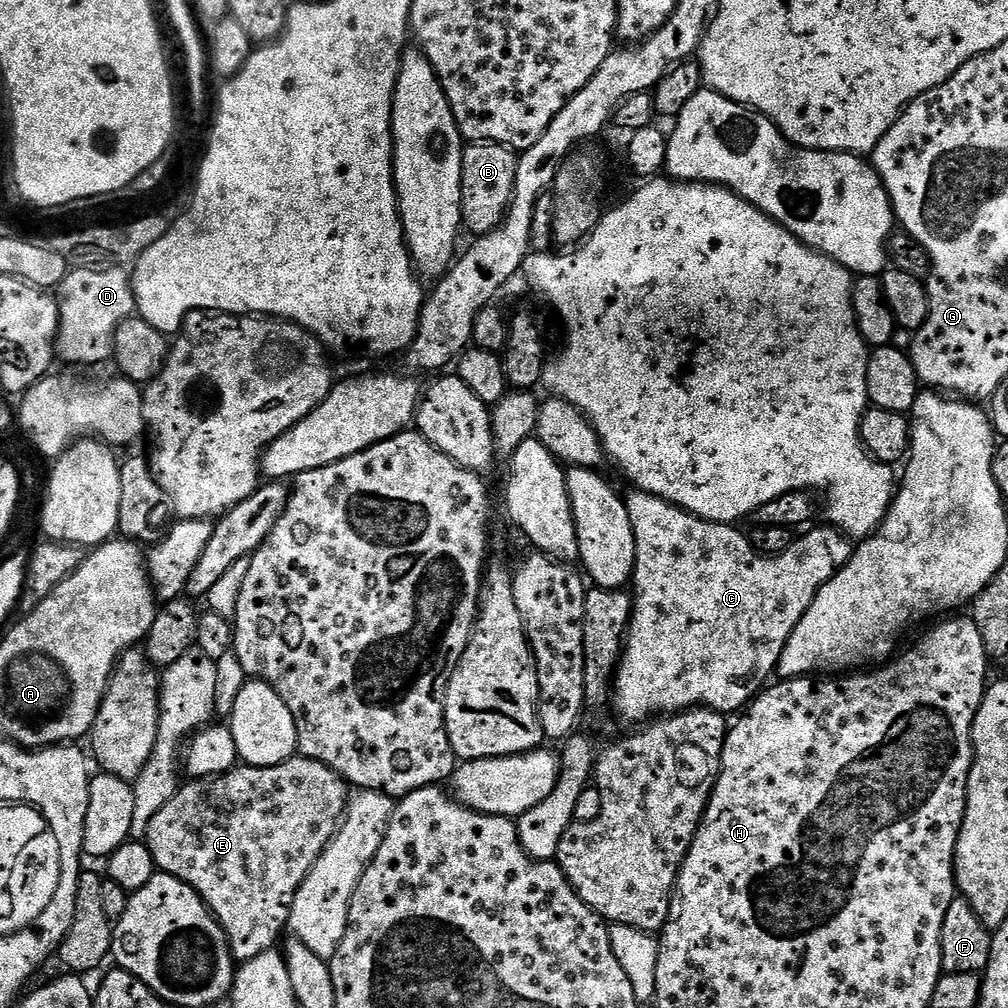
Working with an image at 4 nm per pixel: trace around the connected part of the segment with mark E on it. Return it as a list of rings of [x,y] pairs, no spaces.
[[[299,754],[291,756],[289,760],[278,766],[266,766],[265,768],[237,766],[228,772],[220,773],[219,776],[196,778],[188,783],[176,791],[174,798],[170,798],[170,802],[166,802],[166,806],[162,806],[162,810],[158,810],[158,814],[154,814],[154,818],[150,818],[146,837],[148,849],[159,871],[169,872],[174,878],[186,882],[204,899],[204,903],[208,905],[209,910],[226,934],[233,960],[243,962],[250,958],[258,958],[258,954],[273,951],[277,947],[278,941],[285,935],[290,910],[294,906],[294,898],[298,894],[306,874],[310,874],[314,862],[318,862],[318,858],[324,853],[326,846],[336,837],[340,822],[344,819],[345,812],[348,811],[350,803],[349,785],[330,766]]]

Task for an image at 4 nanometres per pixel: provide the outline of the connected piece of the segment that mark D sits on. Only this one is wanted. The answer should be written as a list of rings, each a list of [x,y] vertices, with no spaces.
[[[76,266],[71,270],[72,272],[65,271],[62,279],[58,285],[58,293],[55,297],[56,302],[56,314],[58,317],[58,327],[56,330],[56,338],[54,341],[54,347],[56,349],[57,357],[62,361],[65,360],[68,364],[104,364],[109,363],[112,360],[112,347],[114,346],[114,334],[118,330],[118,326],[122,326],[124,320],[130,319],[136,312],[136,295],[132,292],[132,277],[123,267],[120,266]]]

